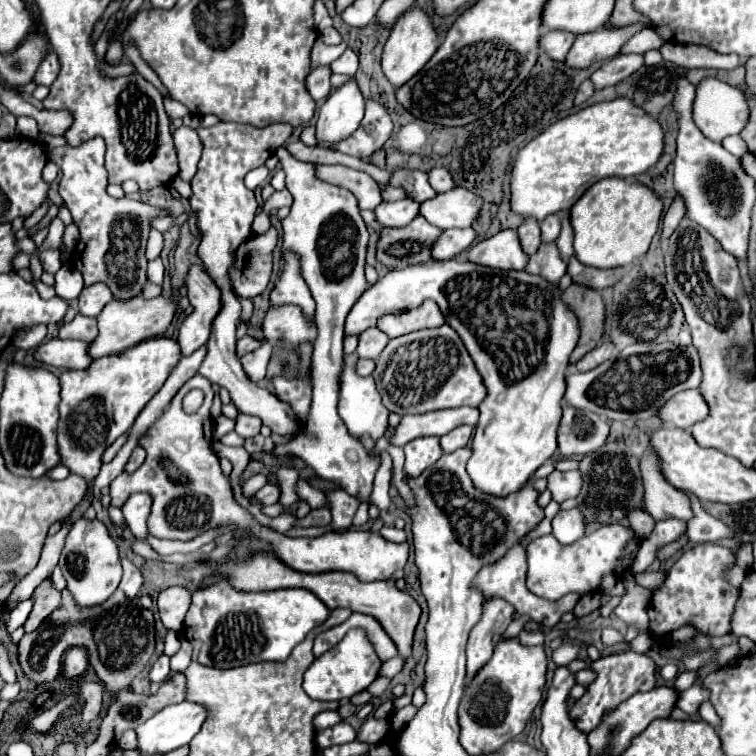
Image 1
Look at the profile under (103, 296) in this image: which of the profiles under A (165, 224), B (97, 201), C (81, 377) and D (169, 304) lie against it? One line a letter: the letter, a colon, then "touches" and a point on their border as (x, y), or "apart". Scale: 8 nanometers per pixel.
A: apart
B: touches (106, 284)
C: apart
D: touches (105, 306)

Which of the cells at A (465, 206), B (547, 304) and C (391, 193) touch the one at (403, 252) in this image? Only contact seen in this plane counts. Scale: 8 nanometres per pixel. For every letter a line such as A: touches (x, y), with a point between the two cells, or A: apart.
A: touches (431, 223)
B: touches (408, 264)
C: apart

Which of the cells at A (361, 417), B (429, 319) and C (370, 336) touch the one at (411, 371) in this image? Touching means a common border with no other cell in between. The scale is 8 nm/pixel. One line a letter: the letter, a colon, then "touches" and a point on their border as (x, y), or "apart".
A: touches (379, 393)
B: touches (417, 330)
C: touches (382, 349)

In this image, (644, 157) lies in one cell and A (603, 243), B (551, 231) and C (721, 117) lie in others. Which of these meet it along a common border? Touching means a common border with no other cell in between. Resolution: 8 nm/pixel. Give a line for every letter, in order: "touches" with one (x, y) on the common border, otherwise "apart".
A: touches (595, 183)
B: touches (549, 214)
C: apart

